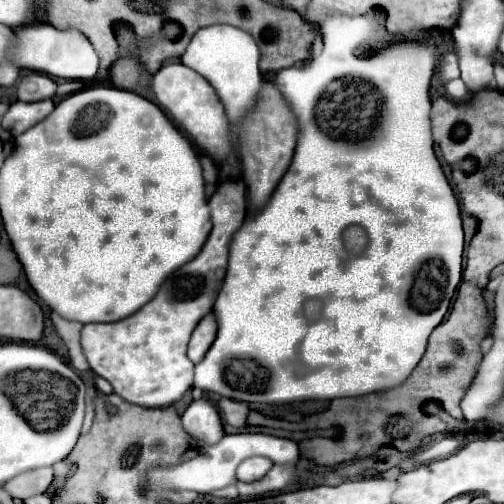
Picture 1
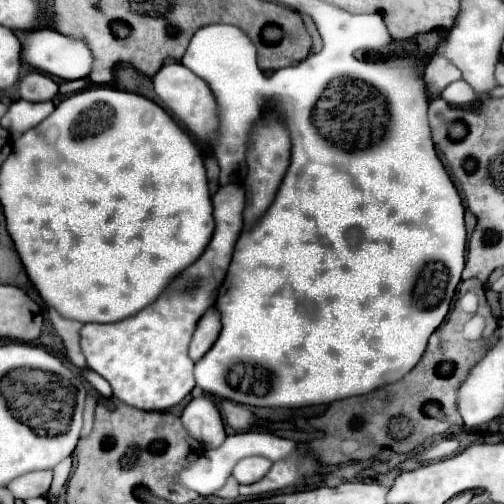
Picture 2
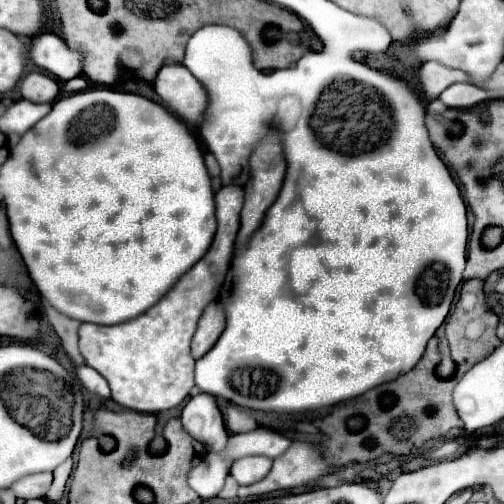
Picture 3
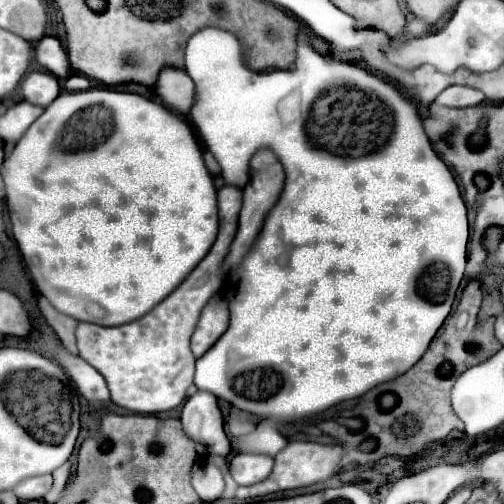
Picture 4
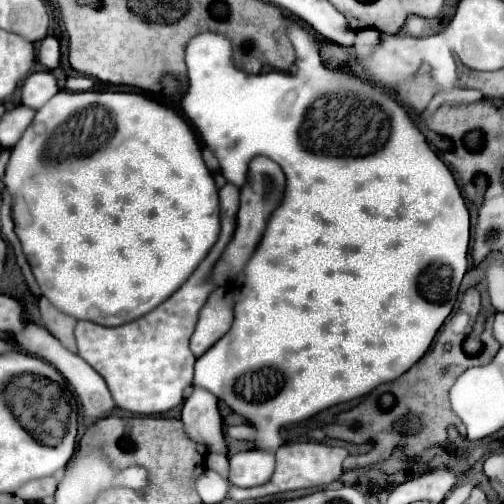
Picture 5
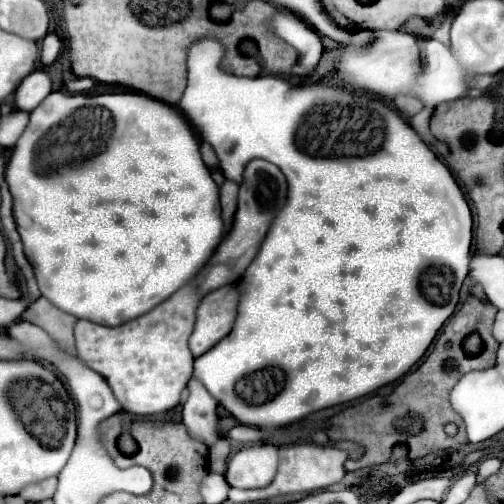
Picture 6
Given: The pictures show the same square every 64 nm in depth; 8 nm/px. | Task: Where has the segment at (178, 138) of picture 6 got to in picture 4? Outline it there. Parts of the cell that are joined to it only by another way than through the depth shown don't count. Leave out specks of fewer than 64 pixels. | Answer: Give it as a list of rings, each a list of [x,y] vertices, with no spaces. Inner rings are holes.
[[[96,90],[96,100],[98,104],[104,104],[116,114],[116,134],[112,134],[104,144],[98,144],[98,148],[90,150],[78,150],[78,152],[66,152],[64,148],[56,148],[56,130],[48,128],[48,120],[44,120],[44,114],[28,128],[28,132],[22,136],[22,140],[16,144],[10,160],[4,162],[2,166],[2,178],[6,184],[6,204],[8,204],[8,214],[12,222],[12,234],[16,238],[16,244],[24,256],[24,262],[32,274],[32,280],[40,294],[44,294],[50,304],[62,312],[68,314],[76,320],[86,320],[92,324],[100,326],[118,326],[132,322],[146,314],[150,308],[154,308],[164,296],[168,296],[190,272],[196,268],[196,264],[208,254],[216,240],[218,232],[218,212],[216,212],[216,190],[212,184],[212,176],[208,174],[204,160],[202,160],[202,150],[196,142],[196,136],[186,124],[186,120],[162,104],[156,104],[144,96],[138,94],[128,94],[128,92],[114,92],[114,90]]]

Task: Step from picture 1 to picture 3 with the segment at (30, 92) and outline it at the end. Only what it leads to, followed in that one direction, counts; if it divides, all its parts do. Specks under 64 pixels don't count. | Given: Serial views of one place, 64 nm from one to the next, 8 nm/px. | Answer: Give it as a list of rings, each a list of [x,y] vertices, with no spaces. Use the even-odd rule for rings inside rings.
[[[30,72],[20,84],[20,92],[22,92],[22,98],[36,102],[36,104],[44,104],[44,102],[56,100],[56,96],[60,94],[60,86],[48,74]]]

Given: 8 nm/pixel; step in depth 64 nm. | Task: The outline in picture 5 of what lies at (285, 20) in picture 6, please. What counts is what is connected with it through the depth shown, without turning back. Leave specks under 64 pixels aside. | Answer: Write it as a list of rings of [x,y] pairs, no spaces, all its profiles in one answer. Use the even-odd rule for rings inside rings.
[[[298,24],[288,26],[288,36],[296,48],[298,56],[298,72],[286,74],[286,72],[266,72],[266,74],[246,74],[238,72],[236,64],[232,64],[232,44],[230,40],[220,36],[196,36],[190,40],[186,48],[186,66],[188,66],[188,92],[182,100],[182,110],[190,118],[190,122],[200,130],[202,140],[206,146],[216,152],[216,158],[220,162],[222,174],[230,184],[238,184],[238,172],[246,172],[248,162],[254,156],[272,156],[286,174],[286,192],[282,204],[272,212],[266,232],[244,266],[244,270],[236,278],[236,298],[234,298],[234,322],[232,328],[226,332],[224,338],[220,338],[204,356],[196,360],[196,372],[194,372],[194,384],[200,388],[206,388],[216,398],[224,400],[234,412],[242,414],[246,420],[250,420],[254,426],[260,424],[274,424],[274,426],[288,426],[302,420],[308,420],[316,416],[318,412],[336,406],[340,402],[348,402],[354,398],[362,398],[368,392],[372,392],[376,386],[384,382],[392,382],[398,376],[402,376],[406,370],[410,370],[430,348],[434,334],[444,324],[448,314],[452,312],[452,306],[456,302],[458,286],[462,282],[462,276],[468,268],[468,242],[470,242],[470,216],[468,208],[464,204],[464,198],[460,194],[460,188],[454,182],[452,172],[446,168],[446,164],[430,150],[426,144],[424,134],[414,126],[408,110],[396,102],[384,88],[362,80],[350,72],[344,70],[330,70],[320,62],[316,40],[310,32],[300,28]]]

